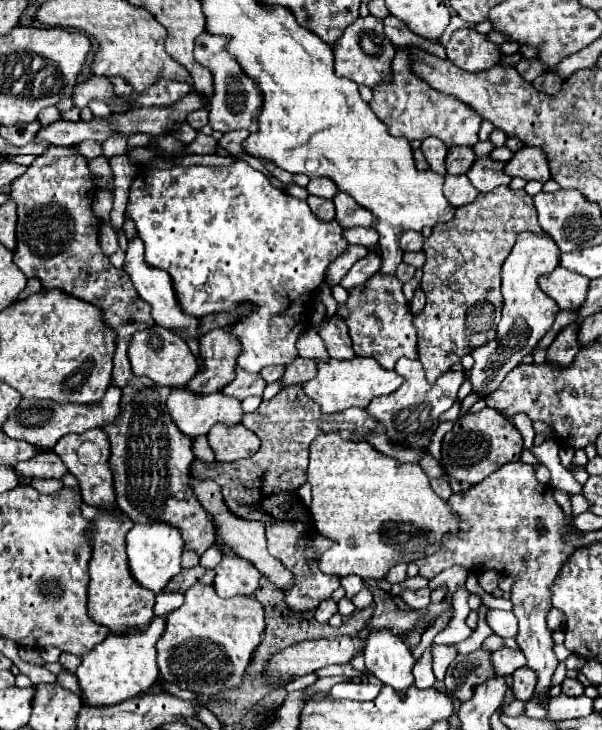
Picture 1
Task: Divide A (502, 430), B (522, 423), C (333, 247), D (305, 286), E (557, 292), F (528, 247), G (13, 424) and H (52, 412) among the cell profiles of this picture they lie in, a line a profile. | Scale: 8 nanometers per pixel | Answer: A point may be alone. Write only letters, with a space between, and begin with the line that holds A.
A
B
C D
E
F
G H

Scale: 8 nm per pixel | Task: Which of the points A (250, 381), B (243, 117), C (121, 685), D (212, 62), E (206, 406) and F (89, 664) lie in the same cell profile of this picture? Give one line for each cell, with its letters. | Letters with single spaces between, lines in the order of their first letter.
A
B D
C F
E

